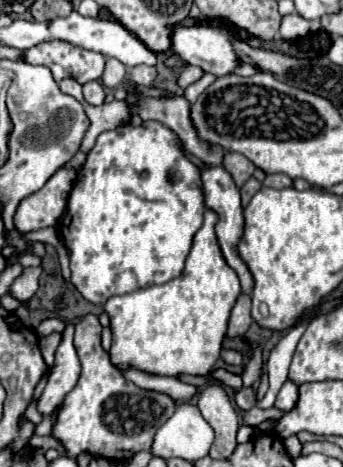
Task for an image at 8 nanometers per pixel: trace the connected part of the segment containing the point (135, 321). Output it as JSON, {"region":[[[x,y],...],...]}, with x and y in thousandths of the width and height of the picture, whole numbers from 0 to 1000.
{"region":[[[606,448],[595,460],[595,482],[566,503],[566,525],[542,555],[542,576],[525,593],[478,610],[443,610],[426,619],[402,619],[391,627],[321,636],[303,649],[303,666],[315,653],[315,679],[327,700],[327,743],[321,743],[327,782],[338,782],[344,790],[402,790],[437,803],[484,803],[484,807],[606,803],[612,790],[630,782],[647,756],[647,730],[659,722],[671,666],[688,640],[700,636],[694,589],[665,572],[636,529],[624,495],[630,478],[636,460]]]}

